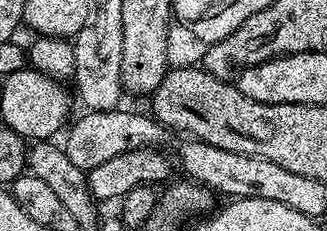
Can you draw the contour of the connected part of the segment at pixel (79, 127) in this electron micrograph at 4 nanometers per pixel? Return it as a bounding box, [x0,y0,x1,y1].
[62,111,166,170]

